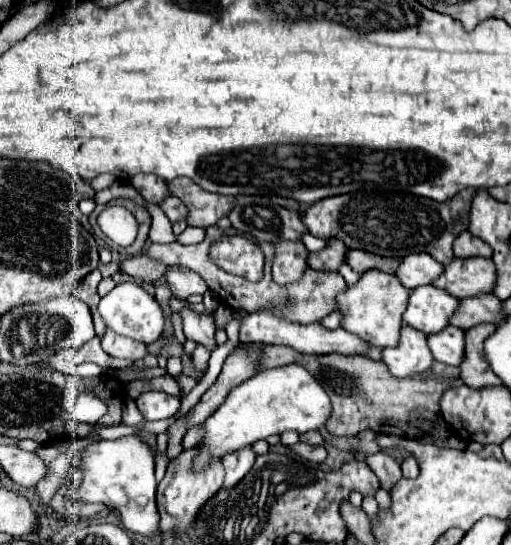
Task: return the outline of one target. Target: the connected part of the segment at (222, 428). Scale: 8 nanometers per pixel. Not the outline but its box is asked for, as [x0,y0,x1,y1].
[194,364,332,470]

